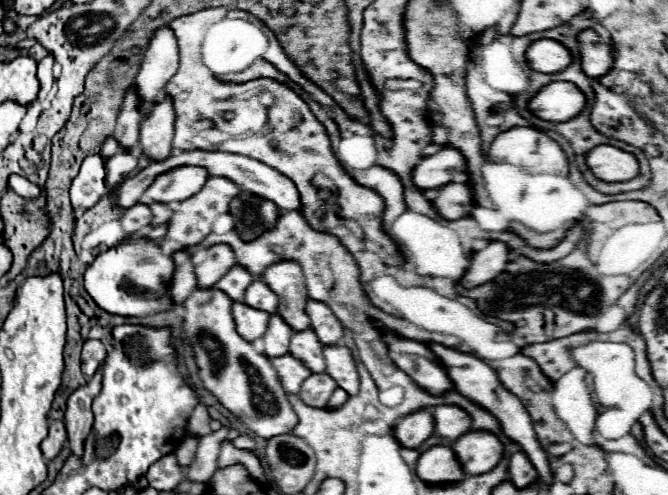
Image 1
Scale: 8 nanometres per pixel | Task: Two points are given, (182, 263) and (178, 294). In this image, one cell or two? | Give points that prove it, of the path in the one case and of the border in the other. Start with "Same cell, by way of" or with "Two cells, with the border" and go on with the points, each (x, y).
Same cell, by way of (183, 279)

